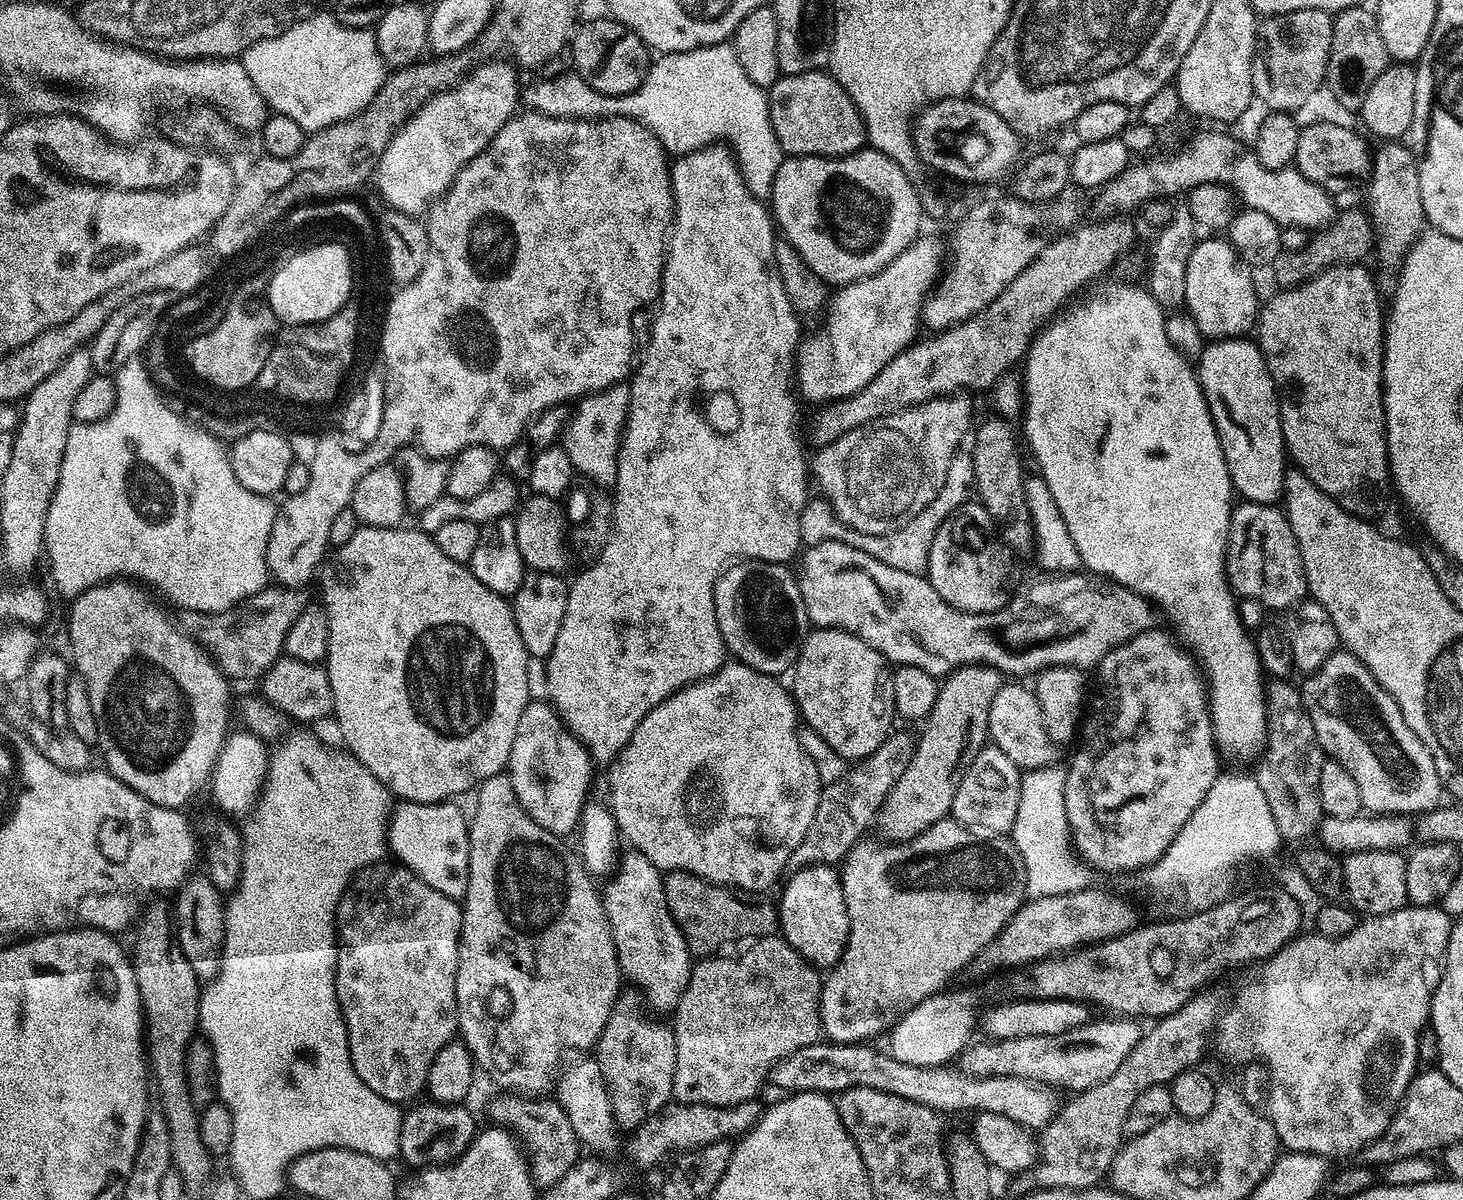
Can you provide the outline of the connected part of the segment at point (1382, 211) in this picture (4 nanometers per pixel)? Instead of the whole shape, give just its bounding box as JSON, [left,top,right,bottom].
[1366,142,1426,269]

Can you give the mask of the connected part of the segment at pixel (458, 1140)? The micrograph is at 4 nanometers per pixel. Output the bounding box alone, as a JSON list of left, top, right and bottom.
[399,1103,478,1169]

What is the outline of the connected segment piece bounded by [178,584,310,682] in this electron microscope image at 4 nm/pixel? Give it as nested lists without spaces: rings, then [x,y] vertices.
[[[270,584],[263,590],[252,593],[240,604],[221,609],[219,612],[196,612],[189,609],[183,611],[178,620],[183,630],[197,643],[203,645],[205,651],[216,661],[222,672],[227,674],[230,669],[236,668],[238,669],[235,677],[237,681],[252,680],[255,676],[257,679],[263,677],[273,663],[281,657],[286,634],[289,633],[295,619],[310,602],[309,596],[307,597],[304,591],[306,590],[302,588],[285,588]]]

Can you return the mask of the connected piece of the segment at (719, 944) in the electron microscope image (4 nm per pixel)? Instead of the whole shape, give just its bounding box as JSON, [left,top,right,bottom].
[664,872,778,958]

